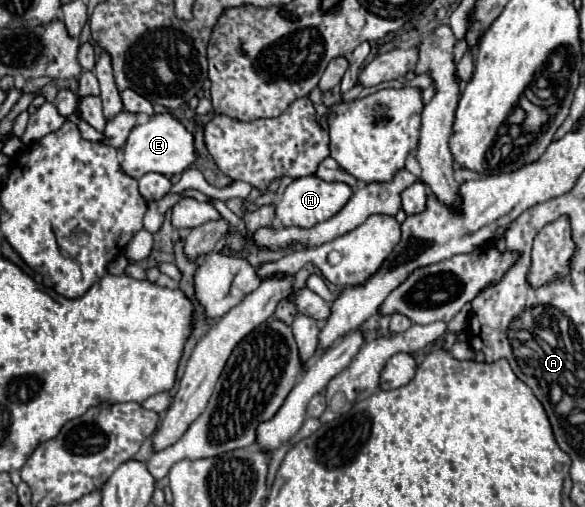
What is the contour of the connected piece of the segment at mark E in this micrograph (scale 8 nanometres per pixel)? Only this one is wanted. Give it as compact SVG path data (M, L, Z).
M168 112L156 114L146 124L134 126L130 130L130 136L122 148L122 156L124 156L124 160L120 164L122 172L136 178L136 180L148 172L176 176L176 174L182 174L196 160L194 136Z

